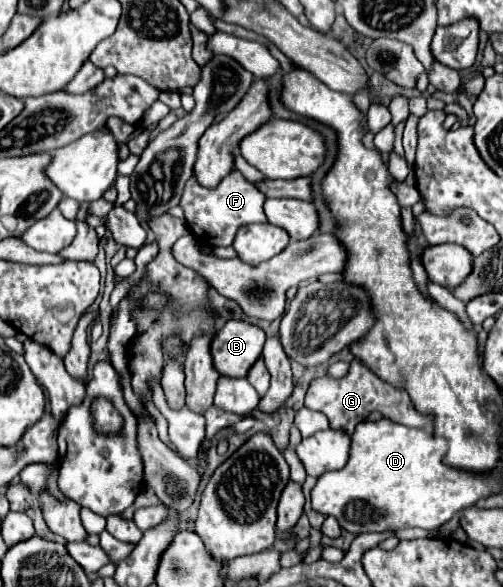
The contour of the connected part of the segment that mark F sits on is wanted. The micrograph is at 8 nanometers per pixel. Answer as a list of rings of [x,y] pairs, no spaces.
[[[233,170],[213,190],[199,186],[195,182],[195,178],[191,178],[185,184],[185,192],[183,192],[183,198],[181,198],[181,208],[185,210],[185,218],[187,218],[187,224],[193,232],[193,236],[195,236],[195,240],[203,246],[215,248],[215,246],[231,246],[233,238],[235,238],[235,232],[243,224],[267,222],[265,212],[263,212],[263,202],[265,202],[265,196],[257,188],[253,188],[253,184],[247,182],[241,172]]]

